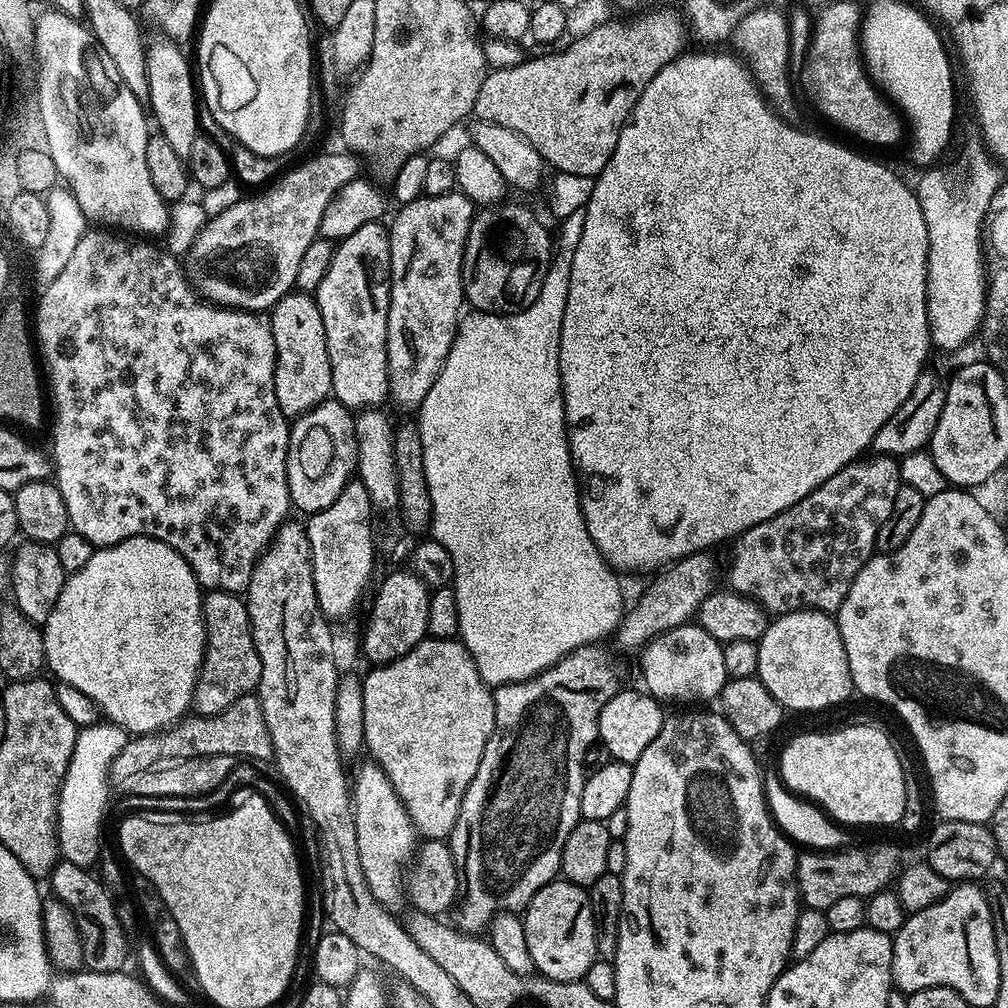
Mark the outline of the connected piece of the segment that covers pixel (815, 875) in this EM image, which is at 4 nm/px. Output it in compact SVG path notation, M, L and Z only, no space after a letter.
M880 844L877 848L852 848L847 850L804 850L799 853L796 862L796 889L800 892L800 899L803 907L819 908L821 910L834 906L834 902L838 902L838 898L846 898L847 896L863 896L865 898L873 896L876 892L883 892L895 881L898 875L898 869L901 867L902 859L892 848L887 848L886 845Z

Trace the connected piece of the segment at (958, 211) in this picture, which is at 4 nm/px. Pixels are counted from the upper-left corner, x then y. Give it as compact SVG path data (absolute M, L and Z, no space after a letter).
M979 139L972 140L964 148L964 160L968 169L961 180L947 180L936 170L924 170L919 174L920 181L914 184L918 202L922 206L922 218L926 218L928 235L928 269L926 270L926 290L928 291L928 325L932 343L944 352L956 352L972 335L981 331L984 322L984 307L988 297L986 261L984 258L984 218L988 207L1002 183L1001 165Z

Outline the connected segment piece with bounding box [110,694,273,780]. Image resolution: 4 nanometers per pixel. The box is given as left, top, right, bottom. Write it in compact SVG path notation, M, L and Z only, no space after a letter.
M249 694L238 698L238 702L226 706L226 710L222 710L222 714L214 714L213 716L189 714L179 724L174 724L172 727L164 729L163 732L151 732L148 736L132 736L126 742L126 746L122 746L118 758L112 760L110 772L116 780L120 780L140 770L150 770L157 766L167 765L169 762L198 758L199 755L214 754L234 755L237 758L245 756L248 759L245 761L248 762L256 762L252 760L271 761L273 759L270 730L266 730L266 718L262 718L262 702L259 695Z

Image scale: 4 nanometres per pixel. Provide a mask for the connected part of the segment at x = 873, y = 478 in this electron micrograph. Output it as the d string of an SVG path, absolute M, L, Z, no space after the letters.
M872 454L853 460L838 470L834 478L826 478L822 486L806 494L802 502L735 537L736 549L732 552L732 565L728 568L727 587L733 592L751 596L769 614L797 612L803 608L835 614L842 606L858 570L862 570L864 563L876 552L878 526L882 526L890 515L901 483L900 466L893 457Z

